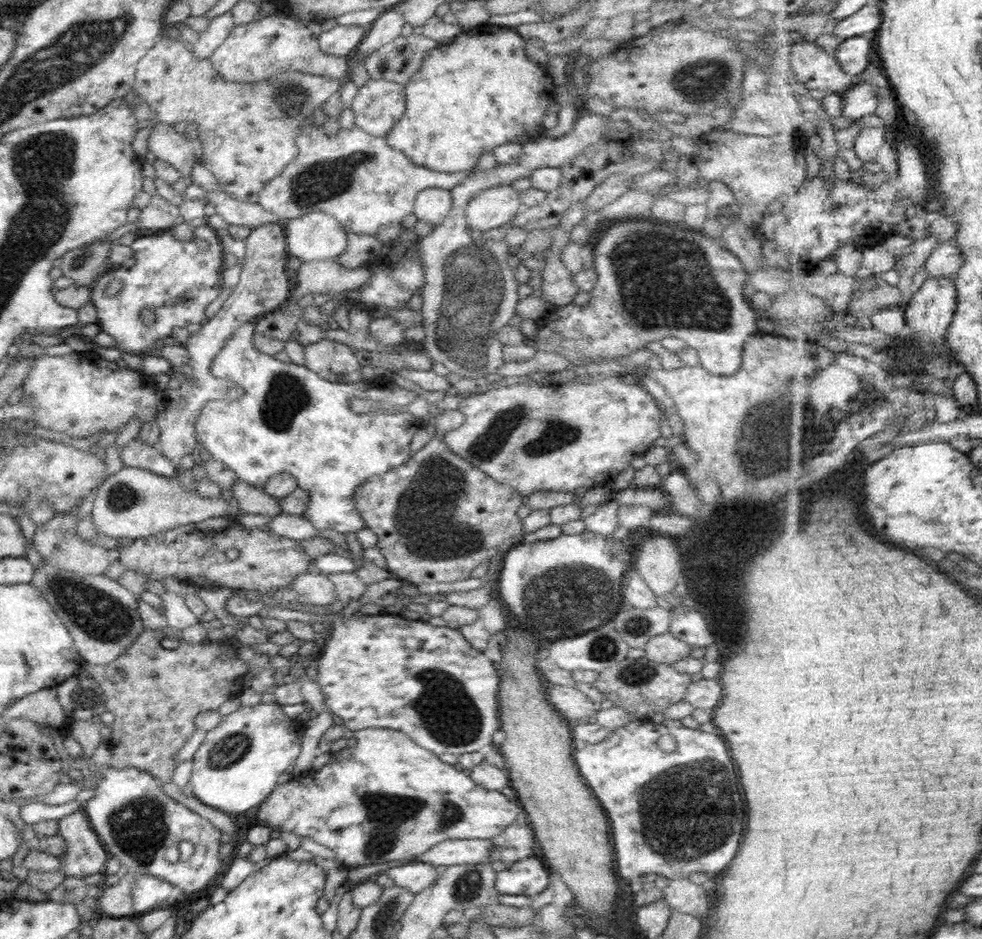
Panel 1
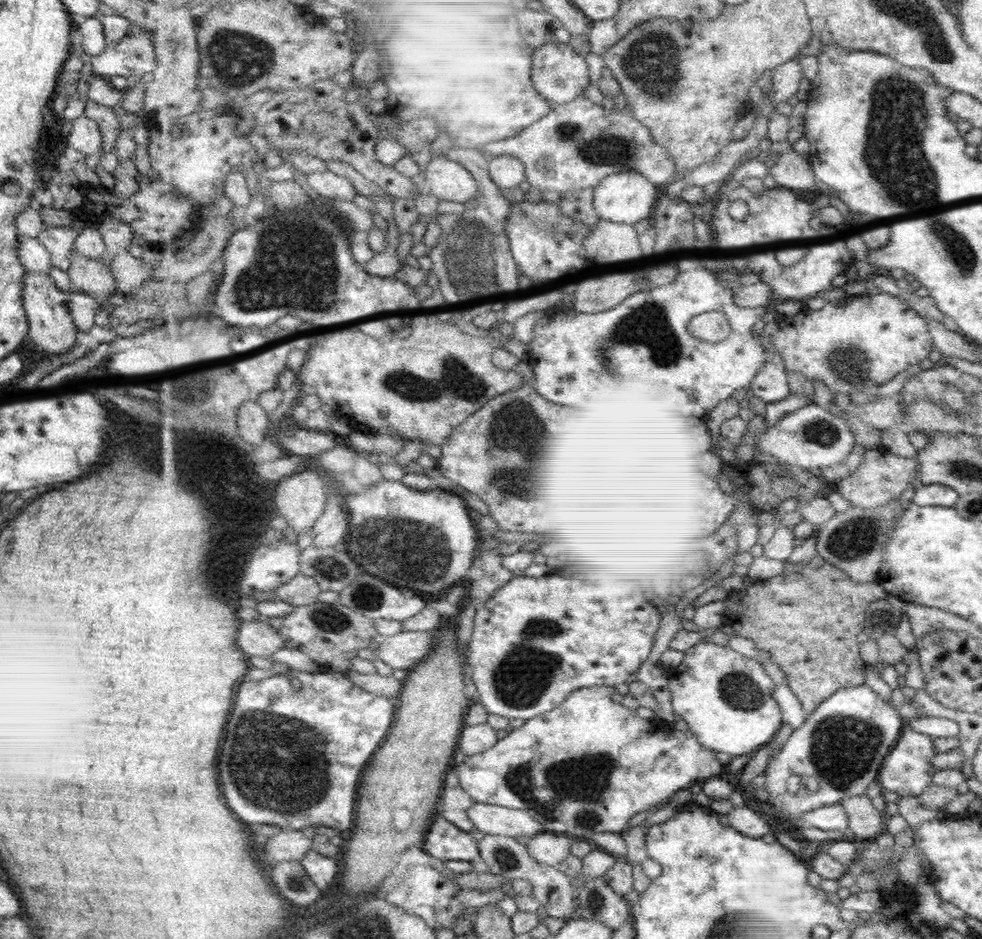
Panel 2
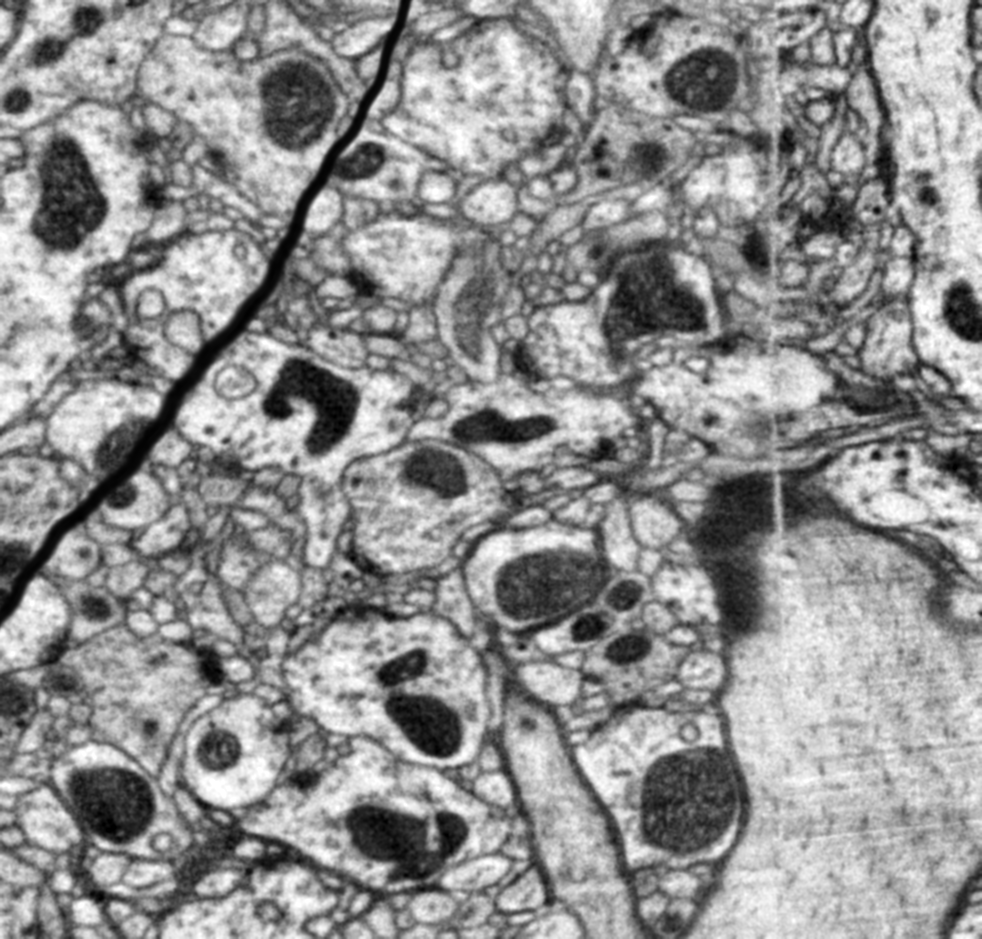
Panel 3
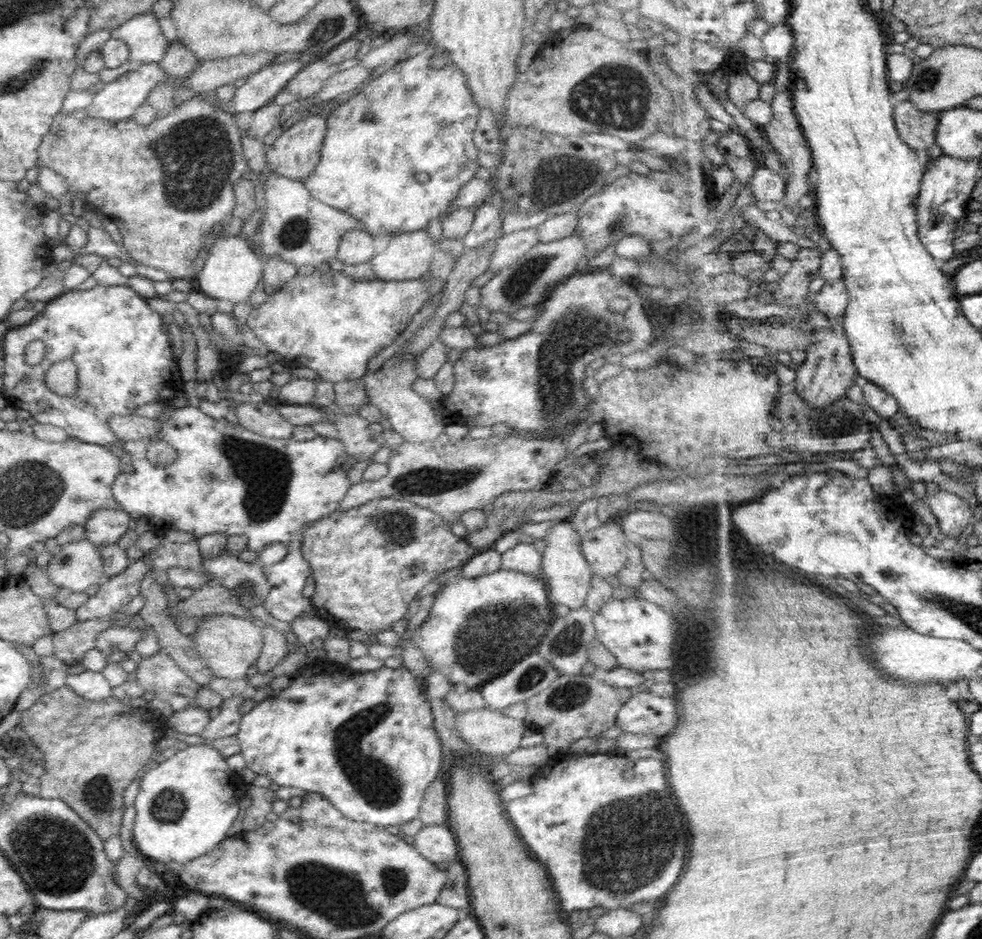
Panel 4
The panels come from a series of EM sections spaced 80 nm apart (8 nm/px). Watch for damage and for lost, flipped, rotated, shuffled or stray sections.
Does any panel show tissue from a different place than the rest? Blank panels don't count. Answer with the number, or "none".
none

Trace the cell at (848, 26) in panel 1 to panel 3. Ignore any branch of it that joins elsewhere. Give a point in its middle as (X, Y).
(856, 12)

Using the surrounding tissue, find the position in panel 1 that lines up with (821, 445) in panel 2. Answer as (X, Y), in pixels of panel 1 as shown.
(126, 510)

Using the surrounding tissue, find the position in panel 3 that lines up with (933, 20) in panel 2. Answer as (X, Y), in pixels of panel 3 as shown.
(12, 70)

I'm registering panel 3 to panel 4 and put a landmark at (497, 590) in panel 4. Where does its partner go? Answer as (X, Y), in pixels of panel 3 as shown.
(544, 546)

